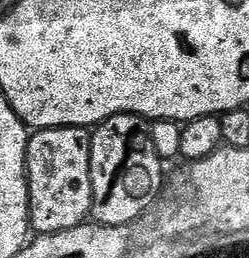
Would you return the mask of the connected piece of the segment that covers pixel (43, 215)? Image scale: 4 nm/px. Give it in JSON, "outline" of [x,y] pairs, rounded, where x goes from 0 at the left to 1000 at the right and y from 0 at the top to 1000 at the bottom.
{"outline":[[[173,496],[120,523],[100,663],[116,674],[116,864],[137,903],[285,891],[361,849],[373,814],[361,539],[353,496]]]}

